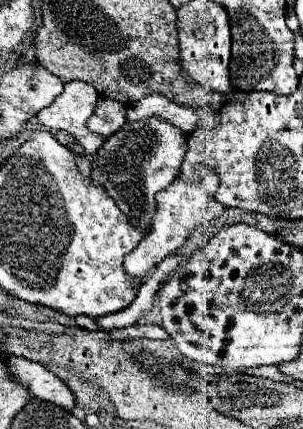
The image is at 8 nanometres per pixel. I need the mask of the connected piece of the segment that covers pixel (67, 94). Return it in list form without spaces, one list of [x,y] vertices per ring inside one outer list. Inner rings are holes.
[[[71,81],[65,85],[65,91],[45,109],[39,111],[39,121],[51,129],[63,129],[77,137],[85,147],[87,155],[93,155],[105,139],[91,133],[85,123],[95,111],[95,101],[99,93],[93,85],[85,81]]]

